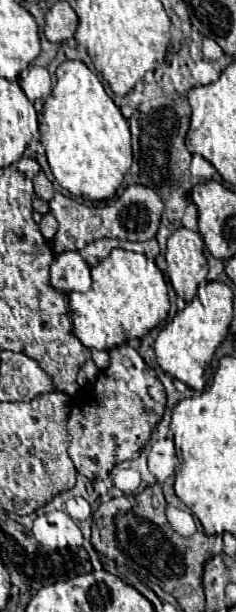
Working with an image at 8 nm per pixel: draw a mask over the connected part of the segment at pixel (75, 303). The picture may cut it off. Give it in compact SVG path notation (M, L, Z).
M113 249L111 255L91 269L93 285L87 293L71 293L69 307L75 335L87 349L107 351L121 343L141 339L167 319L169 297L161 269L145 255Z

